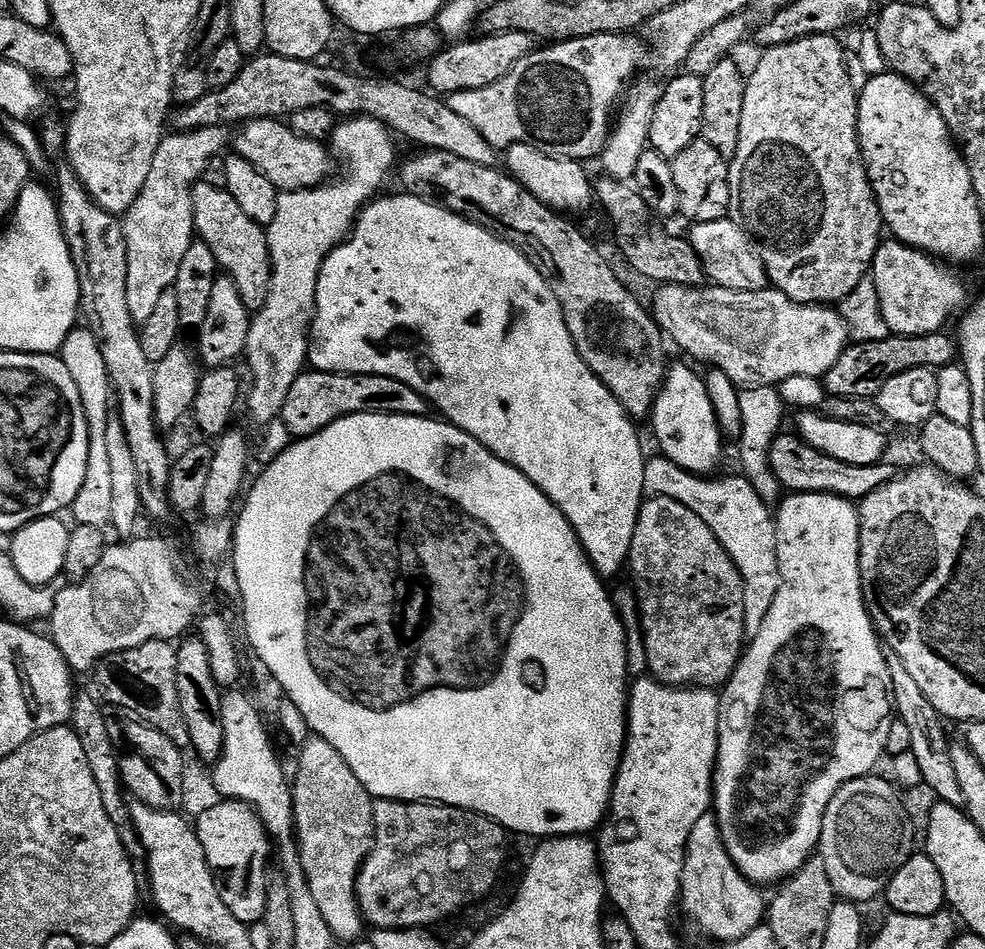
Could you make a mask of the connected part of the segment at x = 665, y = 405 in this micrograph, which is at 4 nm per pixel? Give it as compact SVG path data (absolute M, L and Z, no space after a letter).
M675 364L665 371L664 385L652 406L652 432L660 443L659 451L667 460L696 476L708 476L719 466L726 440L718 426L705 377L684 364Z

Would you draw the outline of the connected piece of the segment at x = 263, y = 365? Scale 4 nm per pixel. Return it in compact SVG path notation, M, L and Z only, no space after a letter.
M357 116L345 119L337 123L330 141L331 151L339 167L340 164L344 167L344 173L316 188L280 192L274 222L266 226L272 259L270 294L263 308L253 315L244 351L253 376L252 389L246 392L246 404L248 400L248 412L256 424L267 426L280 419L290 386L294 386L301 372L305 371L308 338L312 319L316 317L318 274L328 255L351 236L356 219L367 204L377 199L384 179L391 172L393 175L398 164L395 142L390 129L374 118Z

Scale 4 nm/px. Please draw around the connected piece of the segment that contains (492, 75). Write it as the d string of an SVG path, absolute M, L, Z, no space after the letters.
M503 32L493 36L480 34L477 37L477 40L464 38L459 42L449 43L452 44L449 48L447 45L427 63L426 68L429 68L429 86L427 85L427 87L435 95L447 98L462 90L482 90L486 86L498 82L498 78L510 74L510 70L514 70L514 66L518 62L522 62L522 58L526 58L538 48L533 36L521 32Z

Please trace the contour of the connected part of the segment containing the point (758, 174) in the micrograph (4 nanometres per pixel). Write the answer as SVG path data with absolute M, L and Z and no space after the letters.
M835 35L807 36L782 46L774 46L763 53L764 57L756 64L756 69L746 76L746 94L742 98L742 124L738 126L738 150L728 165L728 181L730 182L730 206L728 216L739 228L744 229L749 237L758 245L764 265L768 271L768 282L777 292L781 292L799 304L819 304L836 306L847 298L850 290L866 279L874 254L882 243L882 235L886 225L872 184L868 181L868 167L860 155L860 139L858 138L858 93L851 85L844 61L845 45L839 44Z

